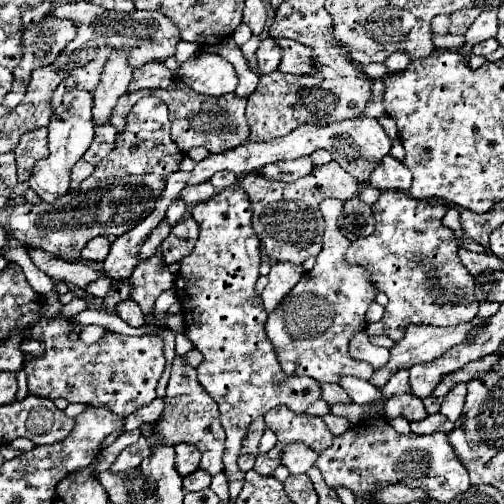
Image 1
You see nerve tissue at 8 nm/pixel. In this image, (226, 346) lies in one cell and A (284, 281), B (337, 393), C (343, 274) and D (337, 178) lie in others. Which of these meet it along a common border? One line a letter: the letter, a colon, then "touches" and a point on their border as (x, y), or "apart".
A: touches (263, 305)
B: touches (320, 390)
C: touches (279, 360)
D: touches (252, 212)

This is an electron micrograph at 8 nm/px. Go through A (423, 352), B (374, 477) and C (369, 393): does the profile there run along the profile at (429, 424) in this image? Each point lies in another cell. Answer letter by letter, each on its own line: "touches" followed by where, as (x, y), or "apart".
A: apart
B: touches (428, 433)
C: apart

